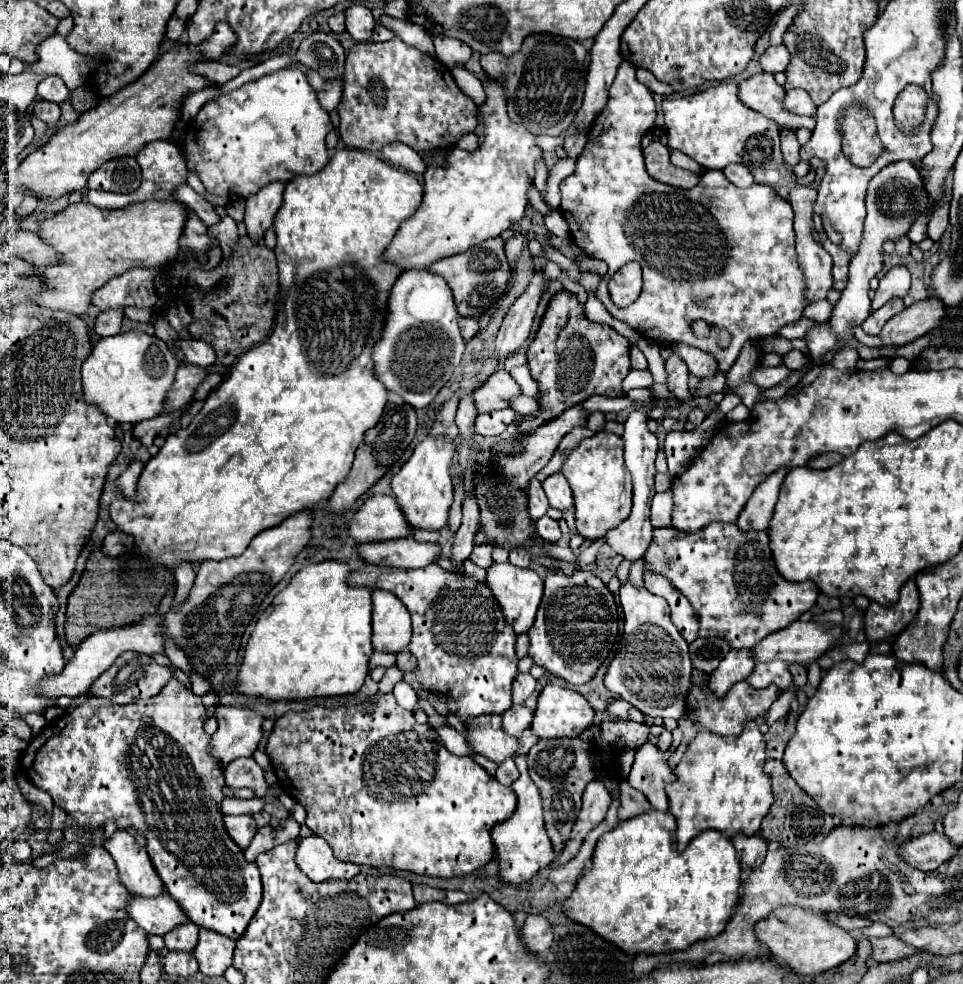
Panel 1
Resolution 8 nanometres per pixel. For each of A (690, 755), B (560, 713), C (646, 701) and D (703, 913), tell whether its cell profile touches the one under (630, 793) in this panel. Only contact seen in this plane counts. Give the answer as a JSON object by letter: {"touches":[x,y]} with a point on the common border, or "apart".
{"A":"apart","B":"apart","C":"apart","D":{"touches":[636,815]}}

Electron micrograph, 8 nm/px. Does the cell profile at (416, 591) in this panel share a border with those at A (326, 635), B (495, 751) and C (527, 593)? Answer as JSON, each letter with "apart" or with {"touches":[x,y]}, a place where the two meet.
{"A":{"touches":[357,586]},"B":{"touches":[483,715]},"C":{"touches":[501,607]}}

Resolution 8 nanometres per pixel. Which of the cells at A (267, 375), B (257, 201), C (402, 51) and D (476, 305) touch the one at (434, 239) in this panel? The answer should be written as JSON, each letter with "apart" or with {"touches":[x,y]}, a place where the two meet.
{"A":{"touches":[399,228]},"B":"apart","C":{"touches":[476,113]},"D":{"touches":[463,251]}}

